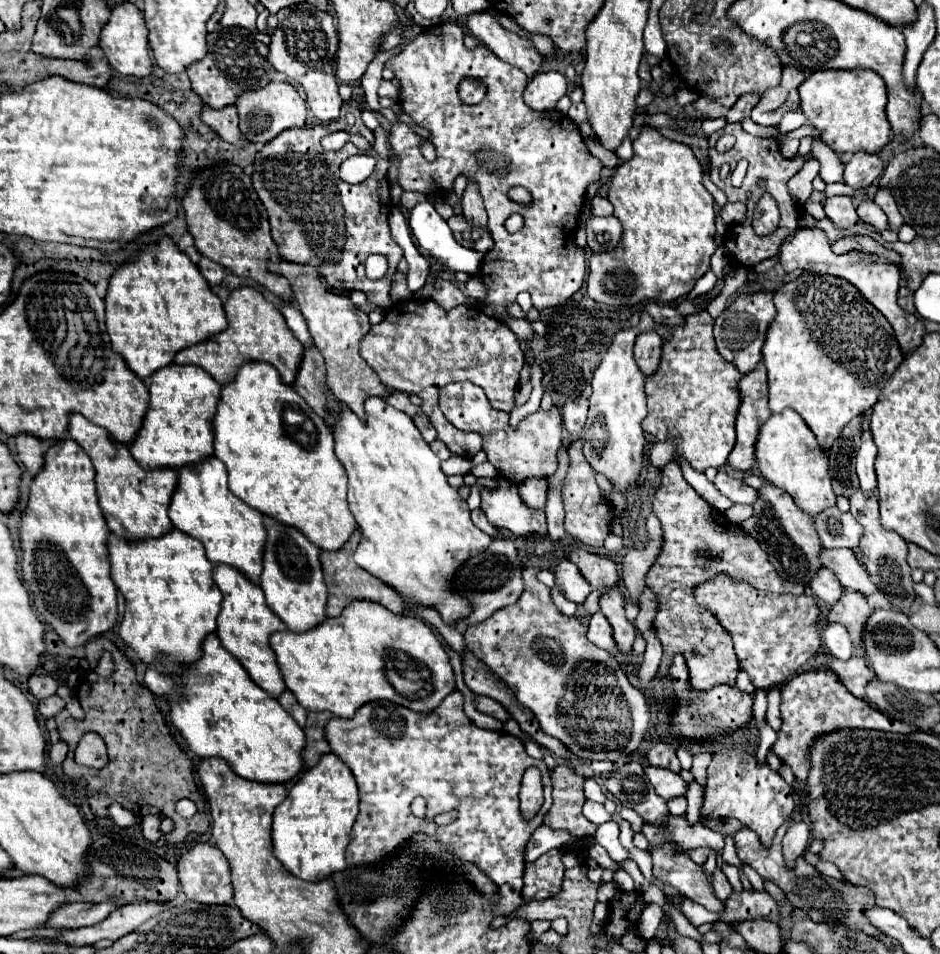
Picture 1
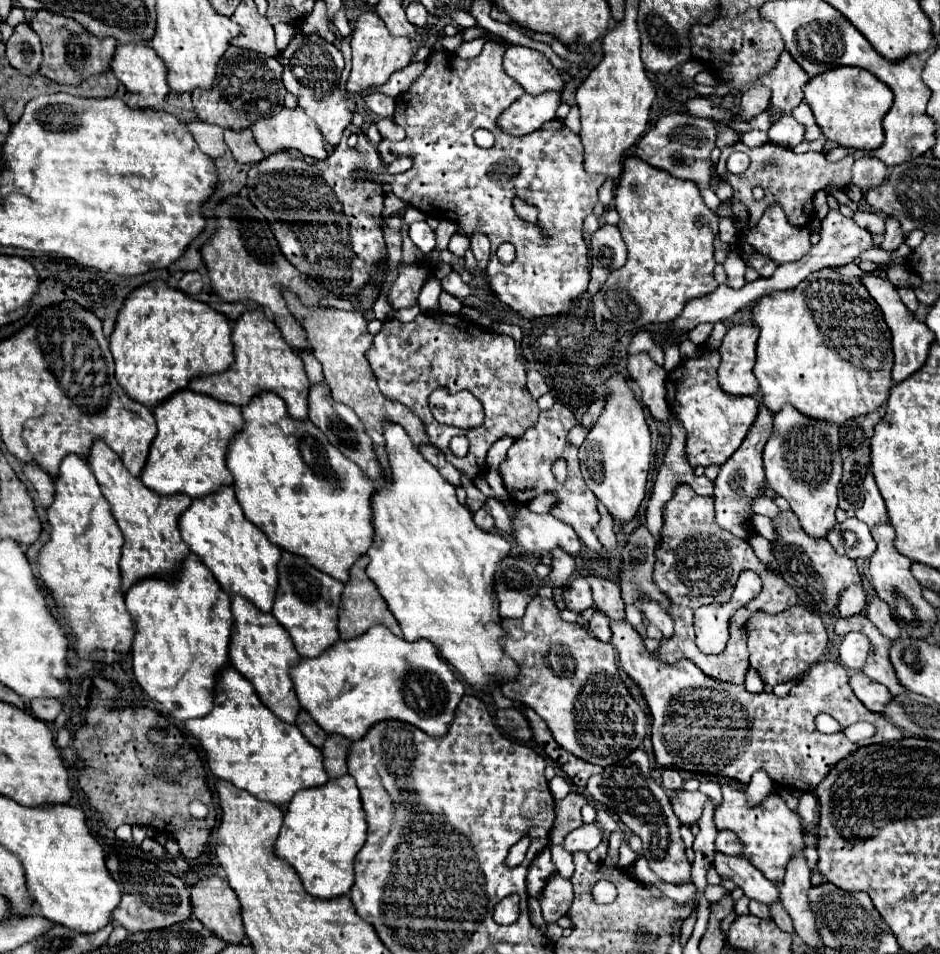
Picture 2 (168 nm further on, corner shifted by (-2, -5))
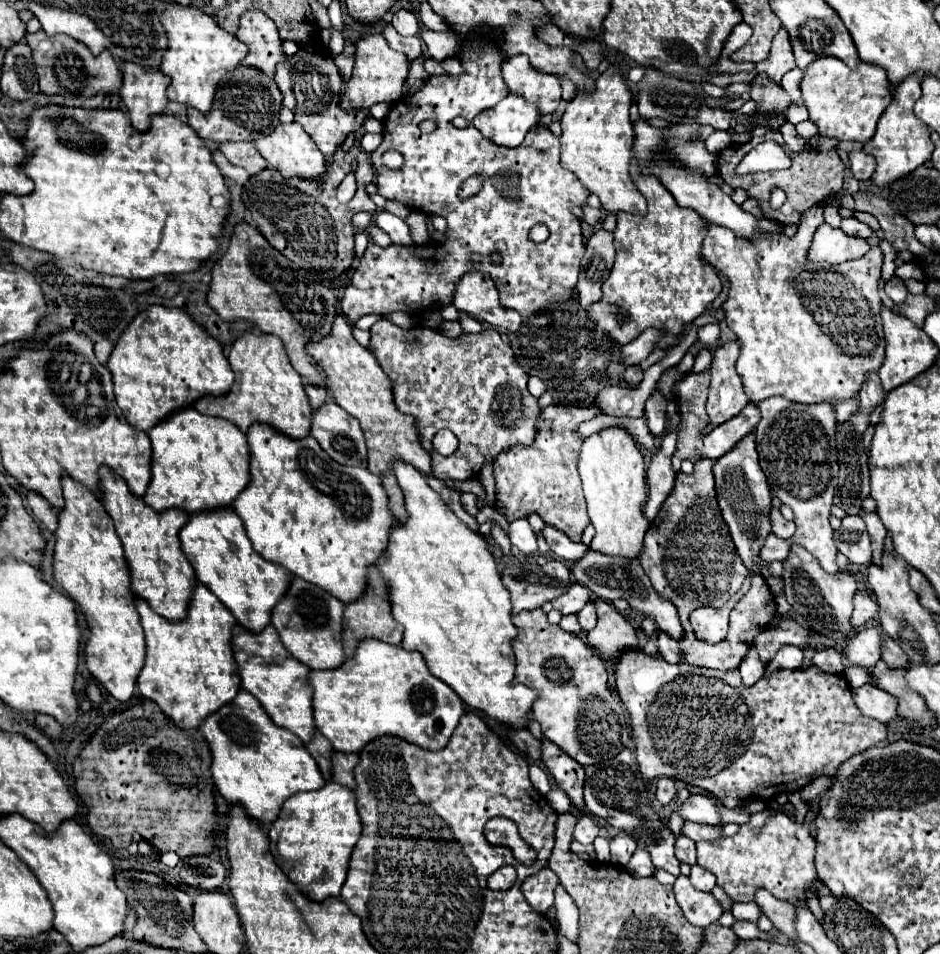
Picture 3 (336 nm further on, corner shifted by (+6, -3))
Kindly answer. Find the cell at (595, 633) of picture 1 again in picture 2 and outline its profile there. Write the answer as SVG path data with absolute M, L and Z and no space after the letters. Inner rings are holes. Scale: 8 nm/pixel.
M597 611L595 615L593 615L593 619L589 621L589 631L597 637L597 639L601 639L601 641L611 641L611 629L609 629L609 619L601 613L601 611Z

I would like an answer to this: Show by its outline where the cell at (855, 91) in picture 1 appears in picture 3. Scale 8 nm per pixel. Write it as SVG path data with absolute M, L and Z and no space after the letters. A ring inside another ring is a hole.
M821 57L805 69L801 93L809 111L809 121L817 125L819 135L833 137L837 141L867 143L875 135L877 119L891 103L889 81L881 67L861 63L857 69L847 73L847 65L835 57Z

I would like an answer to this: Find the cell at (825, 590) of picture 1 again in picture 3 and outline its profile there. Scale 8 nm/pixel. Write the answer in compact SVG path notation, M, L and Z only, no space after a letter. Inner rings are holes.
M859 589L853 595L853 615L851 615L853 629L867 625L875 617L877 617L877 603L871 599L871 595L865 589Z

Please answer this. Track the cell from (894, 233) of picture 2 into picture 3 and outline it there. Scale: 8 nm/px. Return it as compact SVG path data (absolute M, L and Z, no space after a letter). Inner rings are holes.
M823 205L807 209L801 215L801 221L797 225L797 235L793 239L789 239L787 235L781 233L781 237L769 237L769 241L757 241L757 245L749 245L749 241L741 241L741 237L737 237L735 233L729 233L729 229L717 227L717 225L709 225L709 233L703 241L703 259L709 261L715 269L719 269L723 275L727 275L727 279L731 281L731 289L729 289L729 297L723 303L725 309L725 319L727 325L733 329L733 333L737 335L737 339L741 341L741 355L737 359L737 373L743 381L743 389L745 395L749 397L751 403L759 403L767 397L785 397L789 401L795 403L831 403L837 405L841 401L849 401L853 397L859 395L863 381L867 377L867 373L877 373L879 365L883 363L883 355L885 355L885 339L883 339L883 327L881 327L881 315L879 315L879 305L881 305L881 297L879 297L879 289L877 289L877 279L881 277L881 265L883 265L883 251L879 245L871 247L861 259L853 259L841 265L835 265L831 269L819 269L819 265L805 261L805 247L811 245L813 233L817 231L817 227L823 223Z

